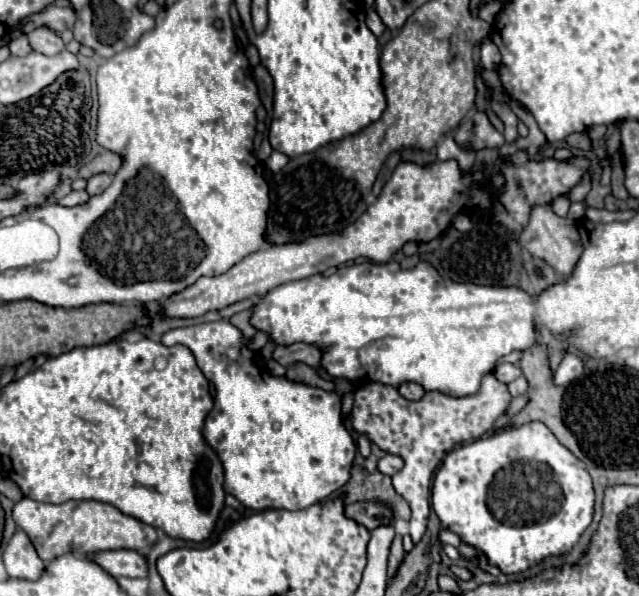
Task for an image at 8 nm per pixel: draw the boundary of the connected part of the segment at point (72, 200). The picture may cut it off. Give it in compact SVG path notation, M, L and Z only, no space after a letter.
M85 190L79 192L71 192L67 196L63 196L61 200L57 200L61 206L77 206L77 204L85 204L89 200L89 194Z

